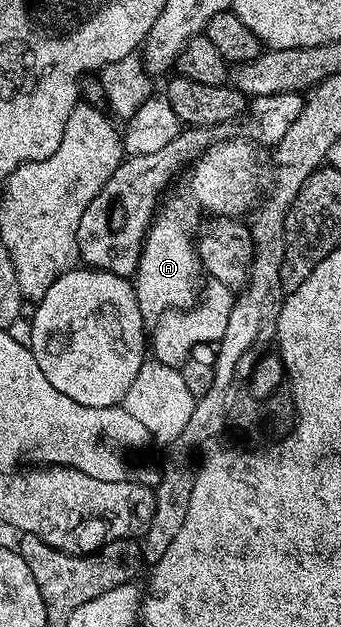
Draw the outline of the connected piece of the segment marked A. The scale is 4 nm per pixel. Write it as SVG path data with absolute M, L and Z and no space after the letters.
M161 211L152 221L144 240L144 248L141 250L140 264L137 266L134 275L138 306L145 318L158 318L164 312L173 310L187 310L197 303L198 289L201 287L202 267L197 245L194 243L194 236L187 232L187 228L188 224L184 221L184 216L180 212L163 213Z

